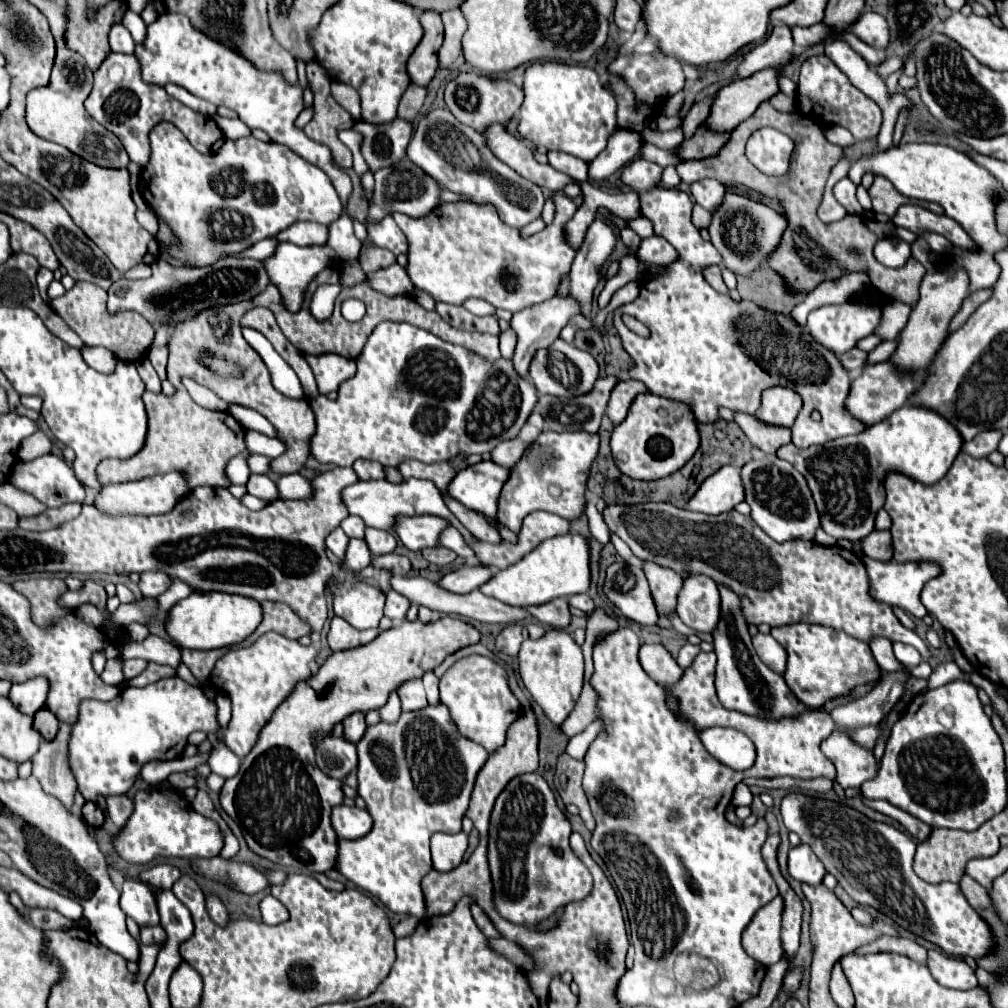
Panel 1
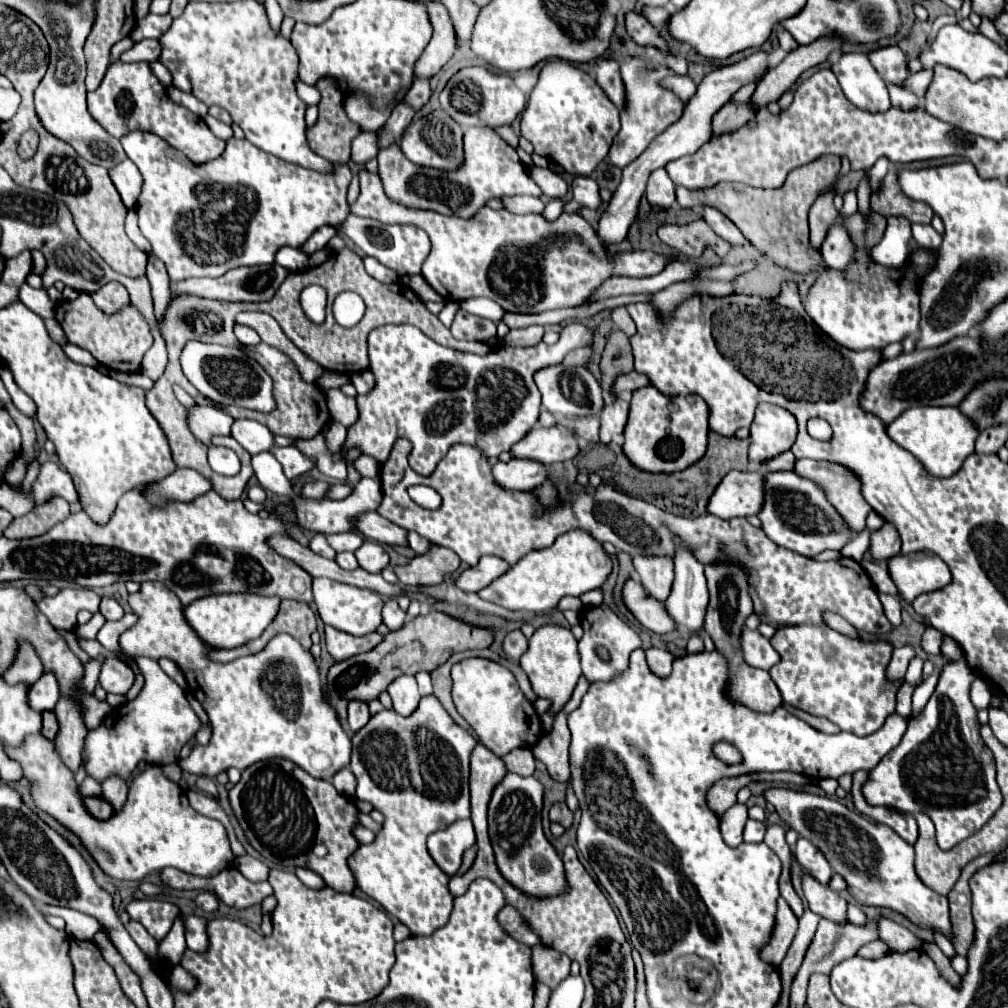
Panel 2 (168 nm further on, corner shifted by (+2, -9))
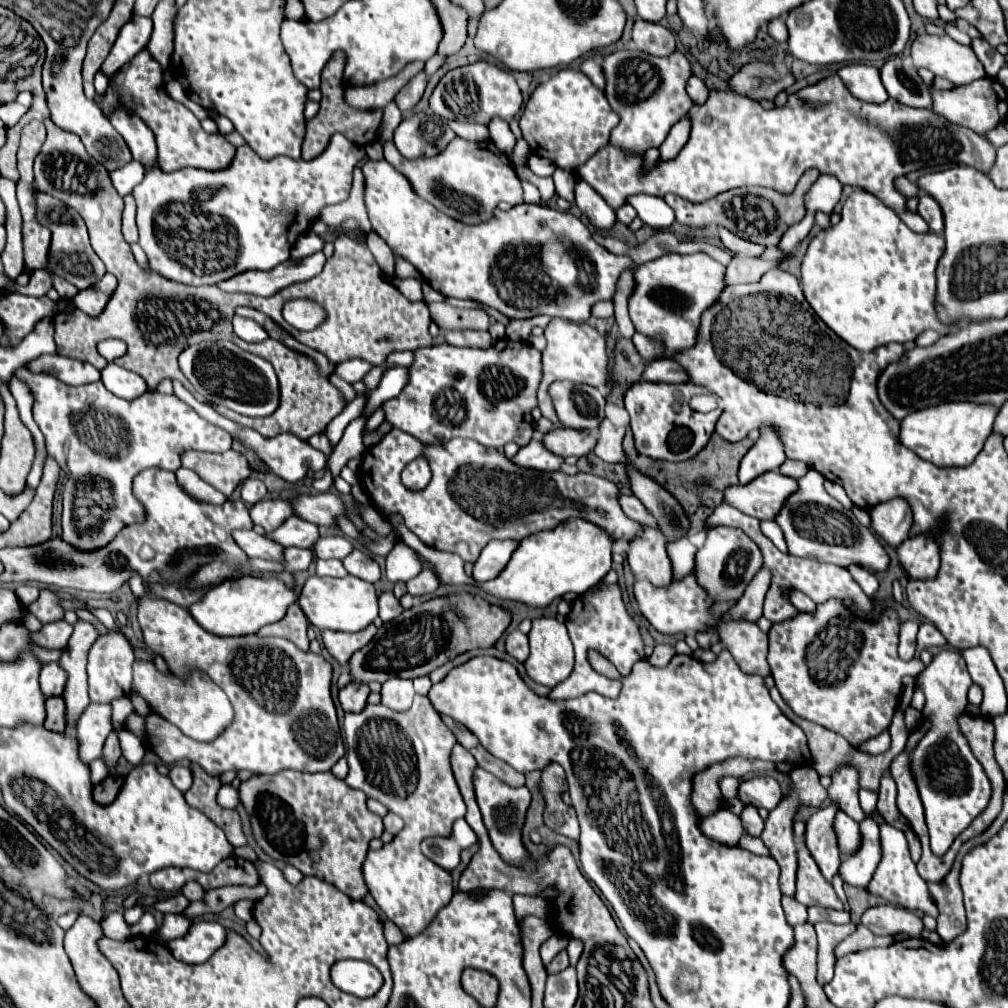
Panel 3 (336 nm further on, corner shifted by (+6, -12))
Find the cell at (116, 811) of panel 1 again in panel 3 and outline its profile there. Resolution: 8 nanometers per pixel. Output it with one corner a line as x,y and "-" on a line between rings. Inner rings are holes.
112,731
110,735
108,735
108,739
106,739
106,743
104,743
104,761
106,761
106,765
108,765
108,769
110,769
110,775
114,775
116,771
114,771
114,765
116,765
116,761
118,761
118,757
122,755
122,751
120,751
120,741
118,741
118,735
116,735
116,731

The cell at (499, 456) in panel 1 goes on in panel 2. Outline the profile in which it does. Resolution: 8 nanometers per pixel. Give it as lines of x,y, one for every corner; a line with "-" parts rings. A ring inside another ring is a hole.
541,412
530,432
510,448
512,458
534,460
548,466
554,462
572,460
578,454
578,440
558,426
549,424
550,419
545,422
544,413
549,412

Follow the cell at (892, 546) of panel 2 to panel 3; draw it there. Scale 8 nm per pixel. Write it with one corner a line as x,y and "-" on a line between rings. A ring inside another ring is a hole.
896,497
882,505
874,505
870,509
872,529
890,545
898,547
908,535
912,527
912,509
906,499

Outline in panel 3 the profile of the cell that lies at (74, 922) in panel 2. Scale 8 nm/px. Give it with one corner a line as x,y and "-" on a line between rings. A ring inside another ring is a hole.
108,913
104,919
102,919
102,929
104,929
104,935
110,937
110,939
126,939
130,937
130,929
122,917
122,913

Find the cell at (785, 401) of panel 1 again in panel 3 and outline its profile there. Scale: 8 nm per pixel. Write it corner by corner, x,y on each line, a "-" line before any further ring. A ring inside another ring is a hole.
760,429
760,439
750,447
750,451
742,457
740,469
738,469
738,481
740,485
750,483
758,475
766,471
776,471
786,455
782,453
782,441
778,441
778,435
774,429

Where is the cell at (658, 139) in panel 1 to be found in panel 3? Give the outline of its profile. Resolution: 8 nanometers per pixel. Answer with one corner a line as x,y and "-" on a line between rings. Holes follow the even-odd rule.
638,19
632,29
632,39
640,51
650,55
668,57
676,51
676,39
672,31
660,23
646,23

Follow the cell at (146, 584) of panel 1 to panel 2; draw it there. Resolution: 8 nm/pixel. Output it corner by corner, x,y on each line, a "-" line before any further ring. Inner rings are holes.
142,582
140,590
136,594
130,594
128,604
140,616
140,620
120,636
122,650
132,658
146,656
146,658
158,660
158,658
166,656
166,658
174,660
180,666
180,670
184,672
190,690
194,692
196,700
202,704
202,708
206,710
206,714
212,722
210,744
194,746
190,756
182,760
184,772
190,772
196,776
216,776
230,766
244,770
250,764
266,760
266,758
288,758
294,764
302,766
310,776
314,776
318,780
332,780
332,776
338,770
342,770
350,764
352,740
340,726
334,708
326,706
320,700
322,686
320,686
316,660
290,634
274,636
266,644
266,648
260,650
258,654
242,656
228,664
216,664
206,658
206,652
210,652
210,648
206,644
202,644
202,640
196,638
196,632
186,624
184,614
182,614
182,610
184,610
182,602
162,582

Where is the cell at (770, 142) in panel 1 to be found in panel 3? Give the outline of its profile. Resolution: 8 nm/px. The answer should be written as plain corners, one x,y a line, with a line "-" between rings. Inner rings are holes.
838,75
826,77
816,85
810,85
800,89
798,93
792,93
788,97
788,103
782,109
778,107
764,109
758,101
746,95
738,95
730,89
712,89
708,101
702,107
694,107
690,115
692,115
692,135
674,159
656,161
650,169
644,169
644,155
634,155
608,143
598,153
594,153
584,165
580,165
574,171
574,175
586,181
594,191
598,191
612,209
620,209
622,205
628,203
628,197
638,193
660,195
660,197
666,193
676,193
684,199
698,201
698,203
712,199
718,193
724,193
736,187
752,187
752,185
776,189
780,193
792,193
792,189
796,187
798,179
804,175
806,169
818,169
820,175
834,175
842,185
854,185
864,191
870,191
886,207
890,207
912,231
924,233
928,231
926,221
918,213
906,209
908,199
896,189
894,181
922,167
934,167
944,163
950,163
950,165
960,163
960,165
974,167
982,173
988,173
996,153
996,149
982,135
954,123
946,125
946,119
934,113
932,109
908,107
894,99
888,99
882,105
860,101
854,95
850,95
850,91
846,89
846,85

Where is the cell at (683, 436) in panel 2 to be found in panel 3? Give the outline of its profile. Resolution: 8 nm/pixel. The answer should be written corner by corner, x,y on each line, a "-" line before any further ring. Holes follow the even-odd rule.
634,383
624,397
626,411
630,413
630,425
634,431
636,449
642,455
664,461
686,461
700,453
714,433
714,425
720,417
720,409
714,413
696,413
690,409
688,391
698,391
696,385
672,385
672,383

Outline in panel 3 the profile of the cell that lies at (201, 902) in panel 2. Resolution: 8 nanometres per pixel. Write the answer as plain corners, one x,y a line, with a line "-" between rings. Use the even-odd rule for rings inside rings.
188,881
184,887
182,887
182,895
188,897
190,901
198,901
204,897
204,889
200,887
200,883
196,881

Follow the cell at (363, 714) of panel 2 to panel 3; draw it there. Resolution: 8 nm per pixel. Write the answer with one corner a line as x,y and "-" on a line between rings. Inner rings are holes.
350,681
344,689
340,689
340,703
344,711
360,711
366,705
368,699
368,685
366,683
358,683
358,681

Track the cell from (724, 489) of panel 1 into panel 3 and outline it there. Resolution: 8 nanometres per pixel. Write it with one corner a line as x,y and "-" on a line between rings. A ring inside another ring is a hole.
768,471
762,477
756,477
754,481
750,481
750,485
734,485
730,489
726,489
726,499
730,505
746,511
746,515
758,517
758,519
774,519
780,509
784,507
784,503
788,501
790,495
794,495
798,491
798,483
792,477
786,477
778,471

